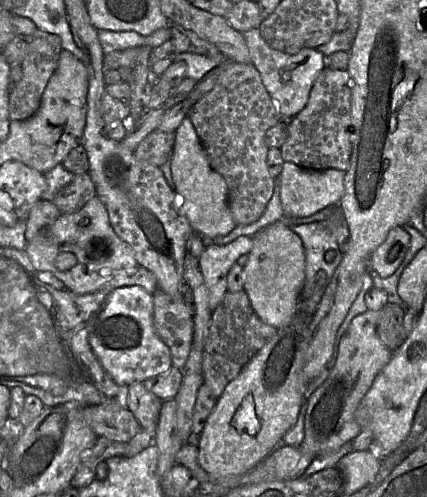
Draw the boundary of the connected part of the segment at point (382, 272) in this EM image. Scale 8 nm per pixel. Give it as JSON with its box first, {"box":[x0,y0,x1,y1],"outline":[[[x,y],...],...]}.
{"box":[369,226,410,277],"outline":[[[402,226],[393,227],[385,241],[369,258],[369,267],[380,277],[392,275],[403,262],[410,246],[410,235]]]}

